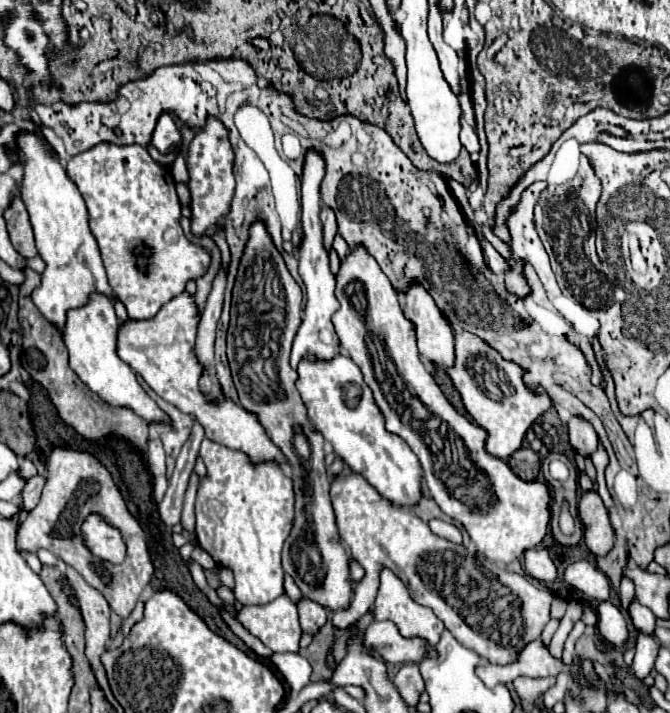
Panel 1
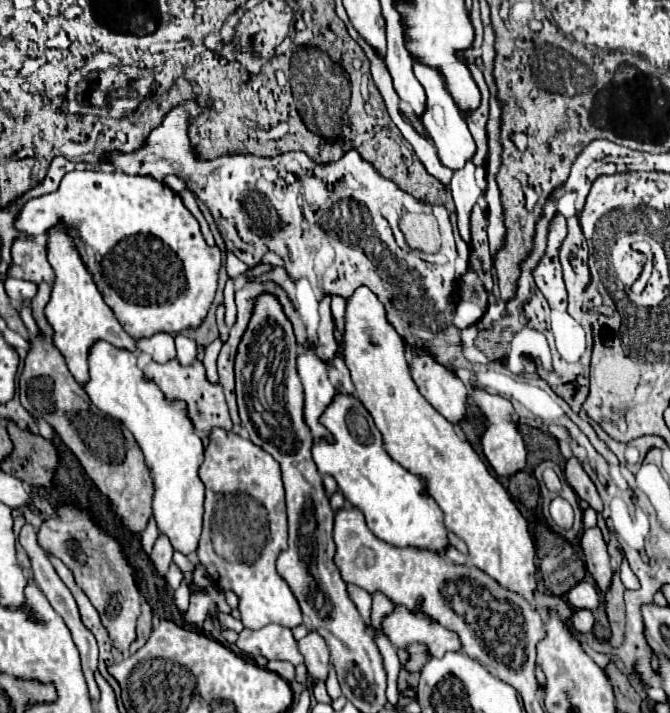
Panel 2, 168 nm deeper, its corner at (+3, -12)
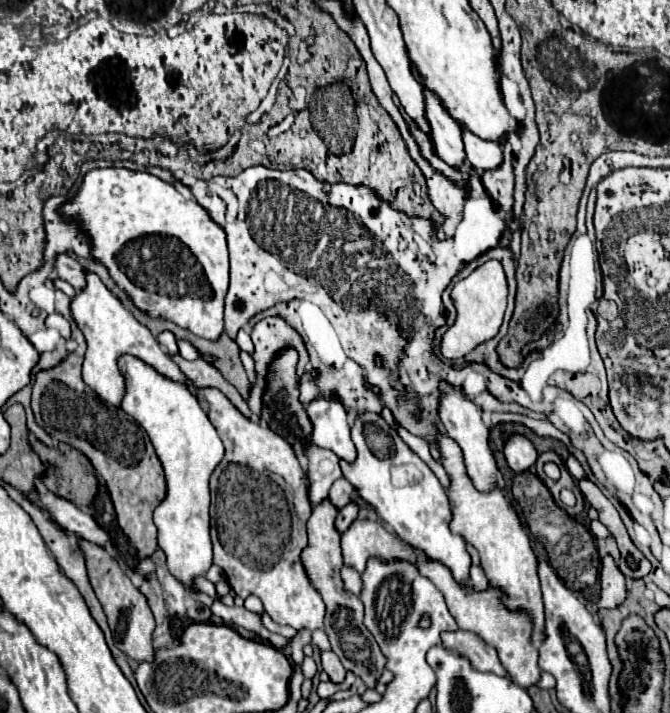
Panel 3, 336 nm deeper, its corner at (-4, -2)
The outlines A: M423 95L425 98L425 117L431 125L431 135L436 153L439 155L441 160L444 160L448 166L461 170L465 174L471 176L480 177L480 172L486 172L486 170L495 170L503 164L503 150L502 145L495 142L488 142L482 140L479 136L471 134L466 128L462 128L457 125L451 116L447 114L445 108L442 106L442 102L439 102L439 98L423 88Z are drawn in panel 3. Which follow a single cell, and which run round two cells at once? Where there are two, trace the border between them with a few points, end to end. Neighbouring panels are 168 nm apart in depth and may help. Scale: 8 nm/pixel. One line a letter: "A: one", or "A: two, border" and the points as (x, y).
A: two, border (462, 128), (460, 131), (466, 160), (479, 172)

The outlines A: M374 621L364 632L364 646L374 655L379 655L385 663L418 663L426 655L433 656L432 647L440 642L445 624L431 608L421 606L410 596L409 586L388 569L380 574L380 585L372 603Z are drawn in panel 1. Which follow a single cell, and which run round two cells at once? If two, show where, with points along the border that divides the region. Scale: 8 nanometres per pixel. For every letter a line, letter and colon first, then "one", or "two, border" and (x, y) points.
A: two, border (374, 620), (390, 621), (404, 638), (419, 638), (432, 646)

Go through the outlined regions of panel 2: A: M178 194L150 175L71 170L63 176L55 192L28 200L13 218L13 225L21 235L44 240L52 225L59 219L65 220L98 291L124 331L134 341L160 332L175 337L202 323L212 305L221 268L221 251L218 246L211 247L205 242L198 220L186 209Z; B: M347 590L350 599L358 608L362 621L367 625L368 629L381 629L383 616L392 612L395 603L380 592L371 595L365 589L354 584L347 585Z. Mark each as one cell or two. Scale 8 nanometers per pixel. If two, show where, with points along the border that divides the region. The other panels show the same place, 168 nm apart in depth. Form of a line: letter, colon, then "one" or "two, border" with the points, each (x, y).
A: one
B: two, border (372, 595), (371, 611), (371, 627)

